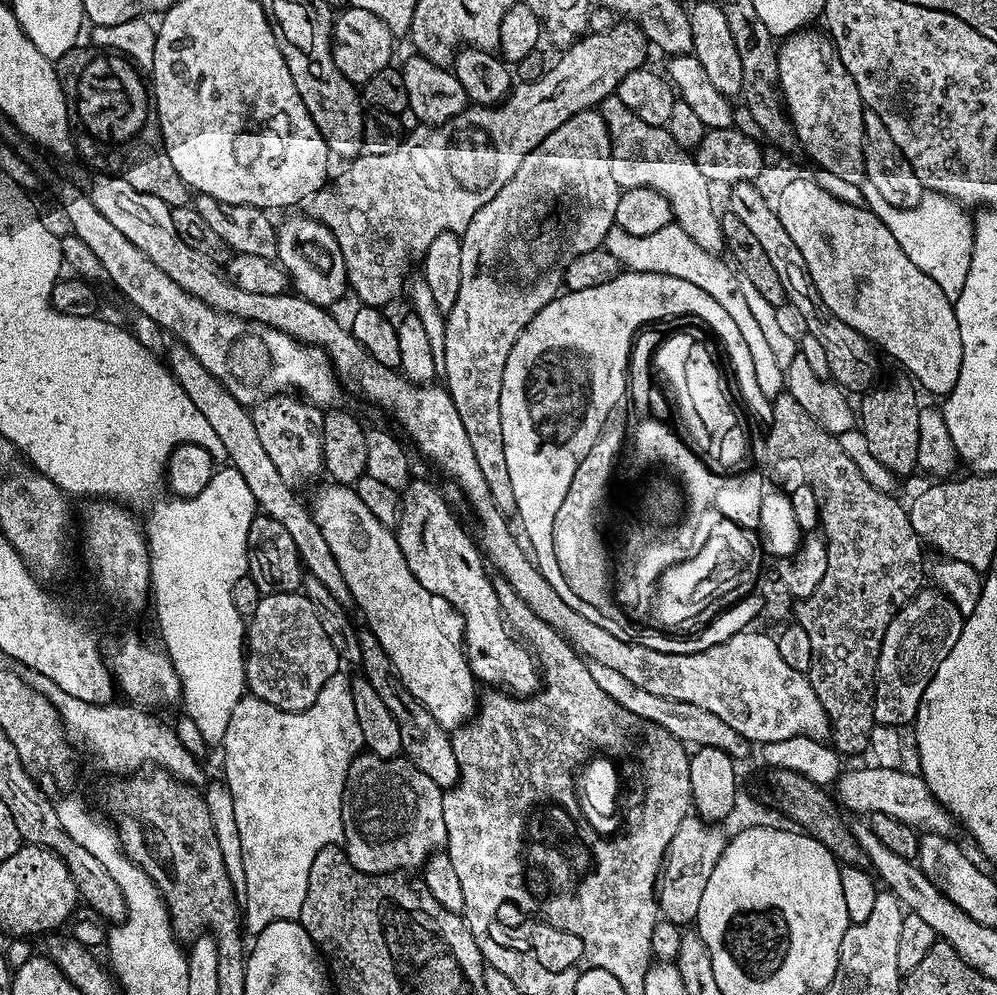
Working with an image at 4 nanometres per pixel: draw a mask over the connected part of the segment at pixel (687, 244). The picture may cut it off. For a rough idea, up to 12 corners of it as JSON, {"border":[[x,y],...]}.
{"border":[[673,222],[644,237],[614,226],[602,247],[629,272],[706,290],[742,330],[758,390],[785,391],[737,273]]}

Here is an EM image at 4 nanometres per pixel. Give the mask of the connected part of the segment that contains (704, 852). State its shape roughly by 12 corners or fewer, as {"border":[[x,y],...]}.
{"border":[[696,814],[678,826],[656,879],[656,906],[695,921],[724,853],[722,829]]}

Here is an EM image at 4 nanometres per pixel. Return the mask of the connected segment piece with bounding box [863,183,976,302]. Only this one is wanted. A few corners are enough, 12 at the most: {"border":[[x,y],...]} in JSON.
{"border":[[865,183],[867,208],[954,302],[976,237],[969,209],[925,191],[895,208]]}

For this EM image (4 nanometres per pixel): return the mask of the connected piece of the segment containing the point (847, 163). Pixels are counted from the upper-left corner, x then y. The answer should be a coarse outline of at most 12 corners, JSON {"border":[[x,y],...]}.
{"border":[[823,31],[779,45],[799,147],[865,179],[864,99]]}

